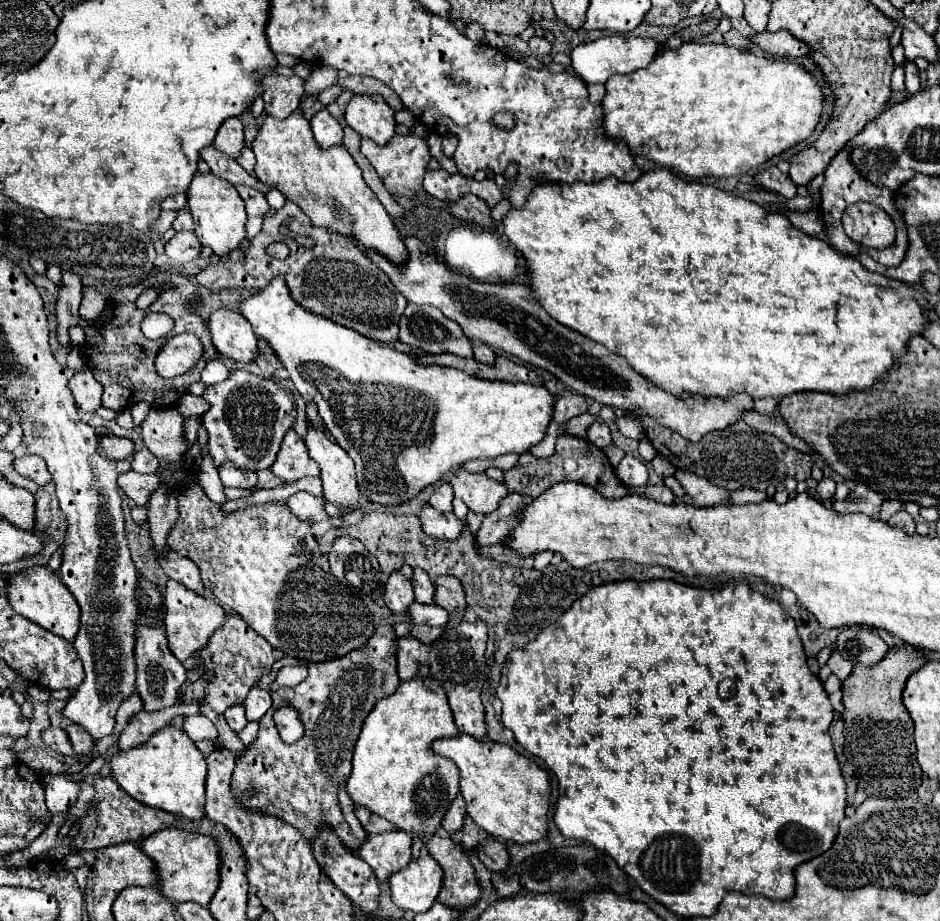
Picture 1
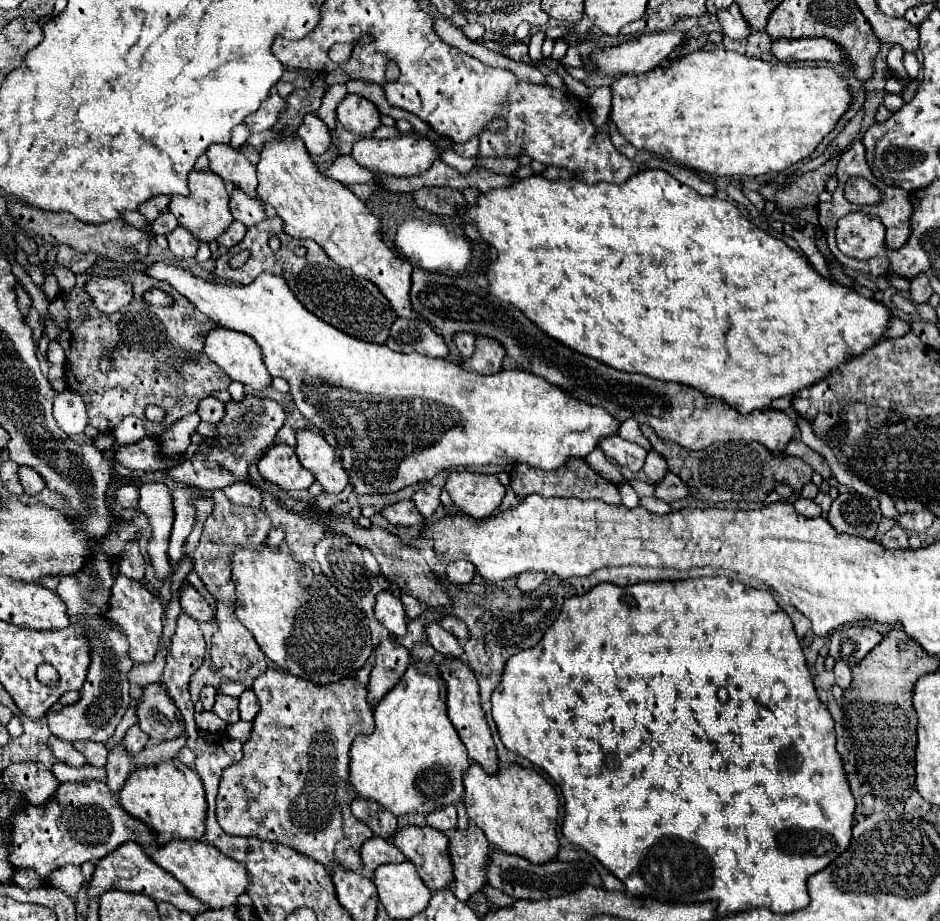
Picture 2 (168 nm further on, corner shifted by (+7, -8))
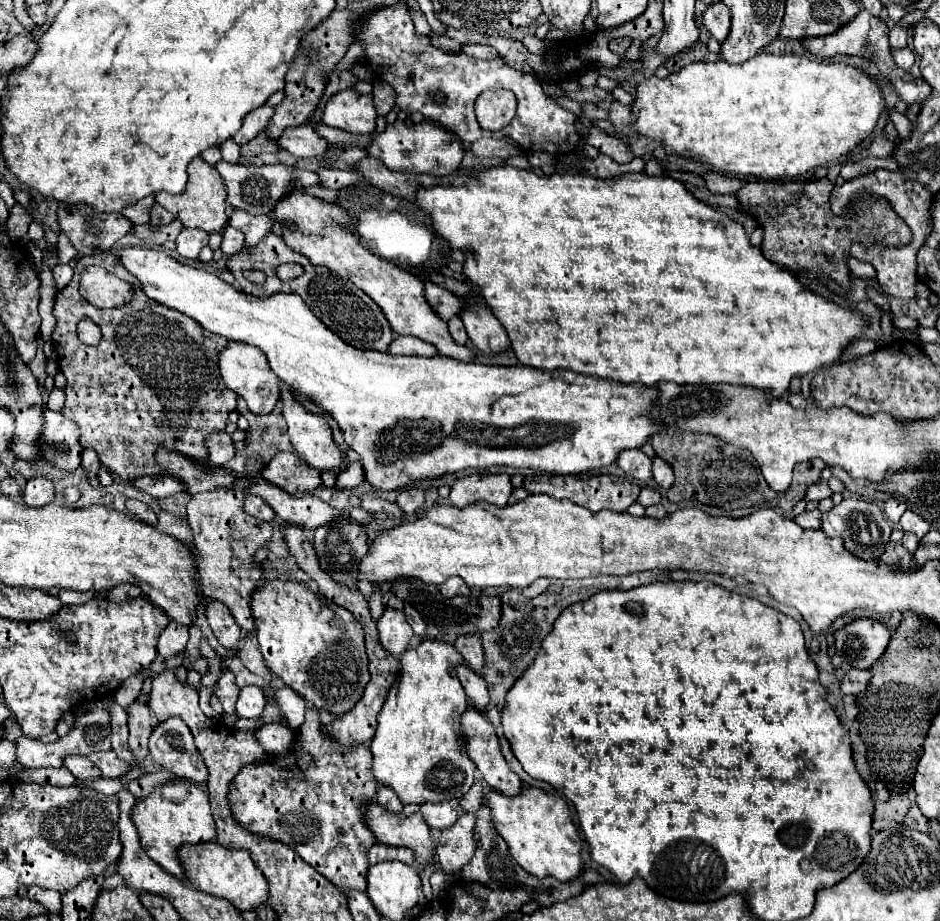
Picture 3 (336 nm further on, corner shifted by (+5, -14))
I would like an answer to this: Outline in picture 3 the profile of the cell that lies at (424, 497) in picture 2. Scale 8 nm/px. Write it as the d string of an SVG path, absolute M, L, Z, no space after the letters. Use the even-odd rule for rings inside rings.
M412 487L412 489L402 491L402 493L398 495L396 503L398 503L398 507L402 507L402 511L404 511L404 513L408 513L408 515L416 515L416 513L422 509L424 499L426 499L424 491L422 491L422 489Z

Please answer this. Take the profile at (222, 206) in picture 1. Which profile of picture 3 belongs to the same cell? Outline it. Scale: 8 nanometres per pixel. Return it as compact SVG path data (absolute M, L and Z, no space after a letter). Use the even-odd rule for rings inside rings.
M202 157L194 159L194 163L190 163L188 167L188 187L182 195L170 195L160 191L158 195L154 195L156 201L168 209L184 227L198 227L204 229L206 233L216 233L222 231L224 225L228 223L228 213L226 213L226 185L220 179L218 171L208 165L206 161L202 161Z

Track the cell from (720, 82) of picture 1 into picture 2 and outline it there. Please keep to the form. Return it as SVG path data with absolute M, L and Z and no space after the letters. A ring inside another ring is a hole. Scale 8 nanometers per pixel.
M726 49L694 51L668 67L656 67L644 75L624 75L616 79L612 93L610 119L636 149L654 151L676 165L720 177L780 173L810 157L852 103L848 83L832 67L762 61Z

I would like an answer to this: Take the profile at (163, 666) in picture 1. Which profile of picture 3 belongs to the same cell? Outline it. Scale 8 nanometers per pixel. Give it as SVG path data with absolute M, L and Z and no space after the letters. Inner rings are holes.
M182 719L160 721L148 741L150 755L162 767L172 771L176 777L184 777L206 785L206 765L194 747L192 733Z

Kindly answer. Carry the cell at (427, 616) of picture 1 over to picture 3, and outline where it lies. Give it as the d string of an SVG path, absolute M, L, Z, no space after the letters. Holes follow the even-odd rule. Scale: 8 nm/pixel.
M468 663L458 665L456 677L460 679L460 683L462 683L462 687L464 687L470 703L472 703L474 707L478 707L478 709L484 711L484 707L486 707L486 703L488 703L488 691L486 691L484 679L482 679L480 675L476 675L476 673L468 667Z

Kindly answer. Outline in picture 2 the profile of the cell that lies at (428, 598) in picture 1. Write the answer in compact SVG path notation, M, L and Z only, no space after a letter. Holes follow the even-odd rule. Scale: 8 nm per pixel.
M402 595L400 599L402 599L402 603L404 603L404 609L406 609L408 619L416 619L416 617L420 617L422 607L420 607L420 603L418 603L414 597L410 597L410 595Z

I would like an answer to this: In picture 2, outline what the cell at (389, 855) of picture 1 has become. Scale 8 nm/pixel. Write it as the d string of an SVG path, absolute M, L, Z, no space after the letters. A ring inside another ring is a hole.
M372 837L362 845L362 861L364 861L364 871L372 873L382 863L402 863L406 861L406 857L390 841L384 841L382 837Z

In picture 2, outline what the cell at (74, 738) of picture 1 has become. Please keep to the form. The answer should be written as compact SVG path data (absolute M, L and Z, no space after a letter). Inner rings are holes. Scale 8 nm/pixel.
M78 741L74 743L74 747L86 757L86 761L94 767L104 767L106 765L106 757L108 757L108 749L104 743L92 743L92 741Z

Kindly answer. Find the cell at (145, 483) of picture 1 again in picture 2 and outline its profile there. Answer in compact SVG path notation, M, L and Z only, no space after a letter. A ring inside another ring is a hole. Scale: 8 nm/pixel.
M124 485L124 487L120 487L120 489L116 491L116 495L118 495L118 503L120 503L122 507L130 507L130 509L134 509L134 507L138 505L138 499L140 499L138 487L134 487L134 485Z

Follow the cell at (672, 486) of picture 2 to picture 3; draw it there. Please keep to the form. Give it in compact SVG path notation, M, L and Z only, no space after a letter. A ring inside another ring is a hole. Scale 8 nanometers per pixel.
M642 485L640 495L638 495L638 501L642 501L644 507L648 507L648 505L660 505L660 503L662 503L662 495L660 495L658 489L654 489L654 487L644 487L644 485Z

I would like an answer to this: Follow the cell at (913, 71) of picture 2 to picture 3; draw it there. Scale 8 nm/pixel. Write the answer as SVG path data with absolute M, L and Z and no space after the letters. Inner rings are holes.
M908 47L898 49L898 51L894 51L894 61L896 61L896 65L898 65L900 69L910 71L910 67L914 65L914 51L908 49Z

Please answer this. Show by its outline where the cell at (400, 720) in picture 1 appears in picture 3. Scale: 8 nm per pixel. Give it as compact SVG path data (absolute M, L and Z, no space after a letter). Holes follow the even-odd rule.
M438 639L422 641L420 645L408 649L400 657L400 675L398 681L392 685L388 699L378 715L378 729L370 743L374 761L372 761L372 775L378 785L390 787L402 805L410 803L440 803L448 799L462 799L466 791L474 783L474 763L468 759L460 729L458 729L458 707L468 705L468 697L454 675L454 667L458 663L464 663L462 655L448 643L442 643Z

